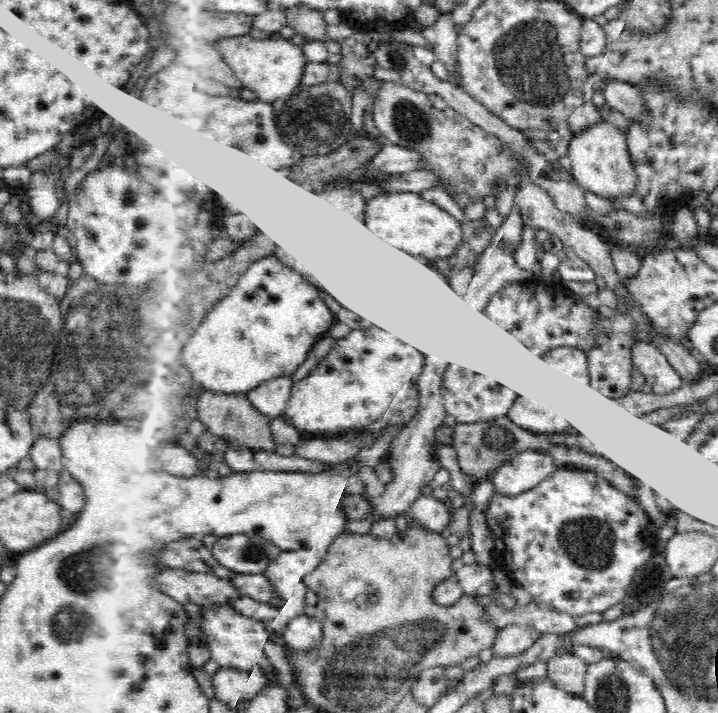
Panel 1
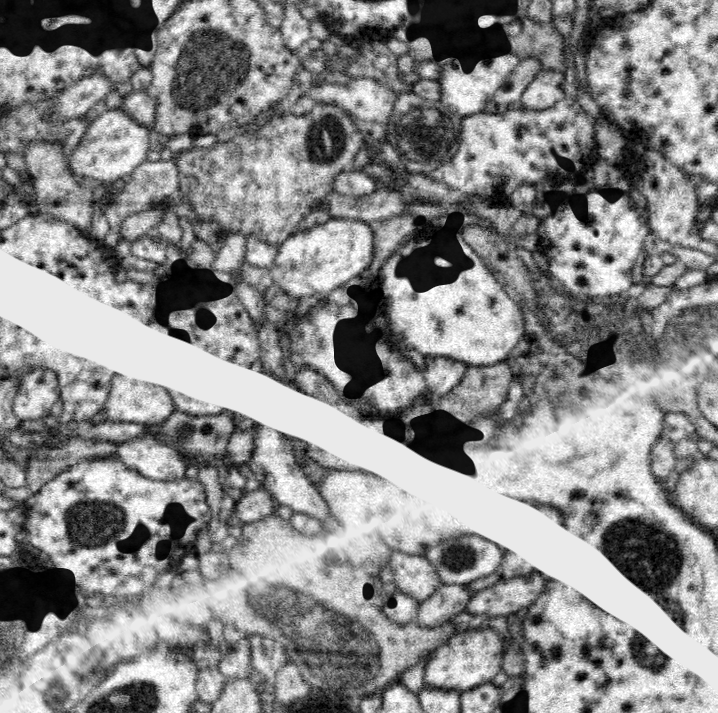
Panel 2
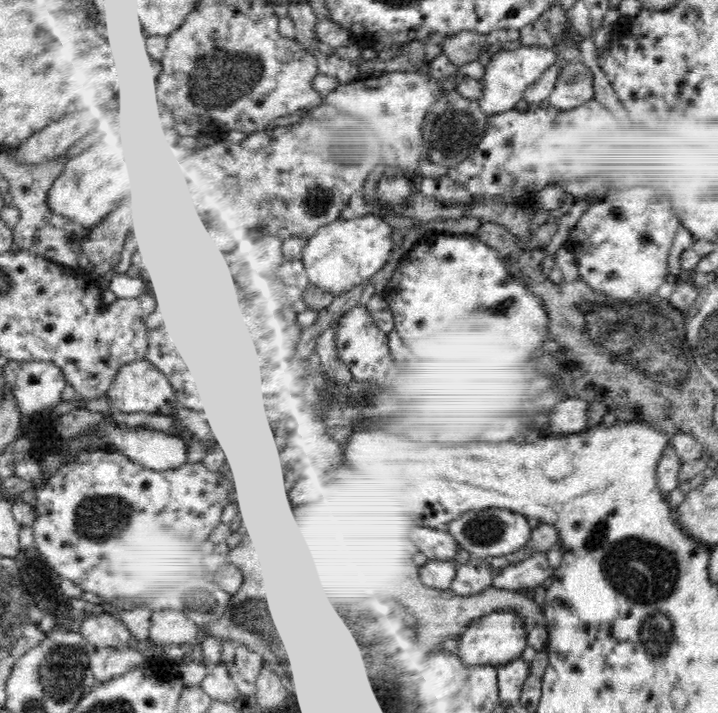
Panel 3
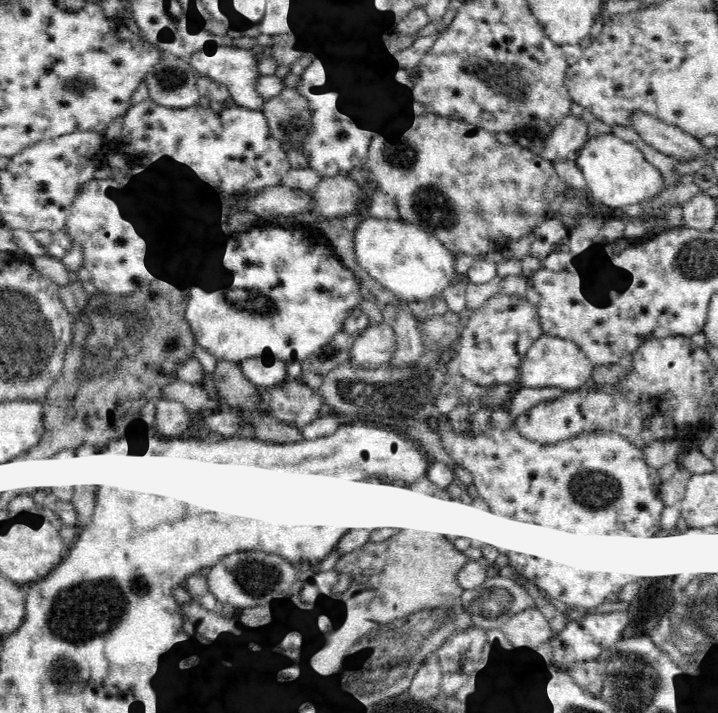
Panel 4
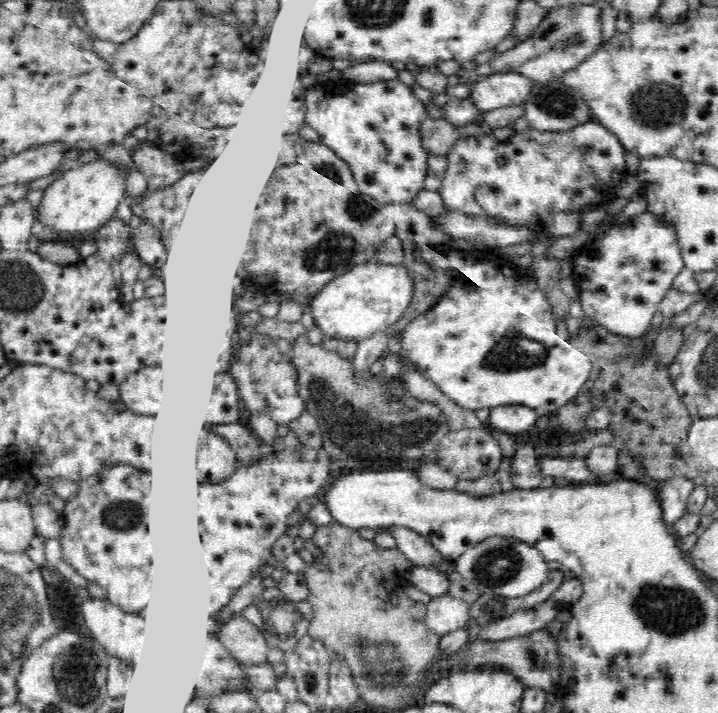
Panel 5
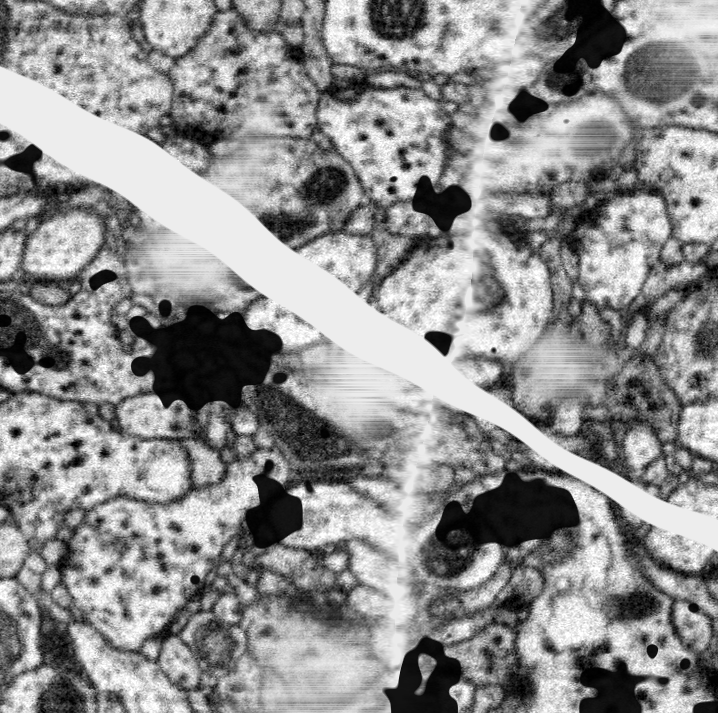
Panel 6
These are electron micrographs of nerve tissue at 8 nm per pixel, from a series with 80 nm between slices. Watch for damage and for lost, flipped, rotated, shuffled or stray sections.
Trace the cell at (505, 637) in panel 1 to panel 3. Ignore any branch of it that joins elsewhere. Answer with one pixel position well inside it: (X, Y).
(168, 628)

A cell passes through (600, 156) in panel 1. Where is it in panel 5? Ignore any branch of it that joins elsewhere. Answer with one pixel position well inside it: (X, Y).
(86, 198)

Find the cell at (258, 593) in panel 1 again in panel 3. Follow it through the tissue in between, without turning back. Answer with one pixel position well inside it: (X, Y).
(476, 576)

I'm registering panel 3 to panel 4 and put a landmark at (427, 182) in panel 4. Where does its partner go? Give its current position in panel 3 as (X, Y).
(320, 185)

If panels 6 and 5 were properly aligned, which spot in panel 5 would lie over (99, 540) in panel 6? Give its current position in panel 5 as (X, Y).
(105, 518)

